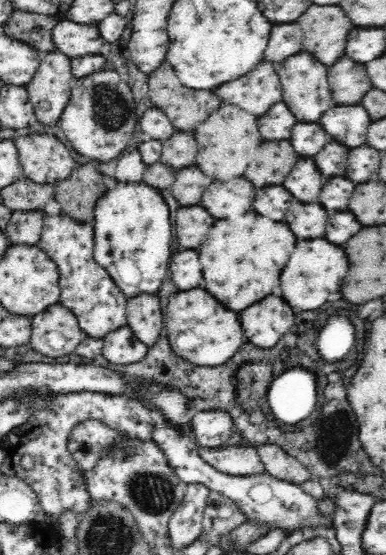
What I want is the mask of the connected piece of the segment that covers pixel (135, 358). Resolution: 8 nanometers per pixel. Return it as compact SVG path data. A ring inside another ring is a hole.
M127 325L103 338L103 355L109 364L128 366L144 360L149 348L138 340Z

